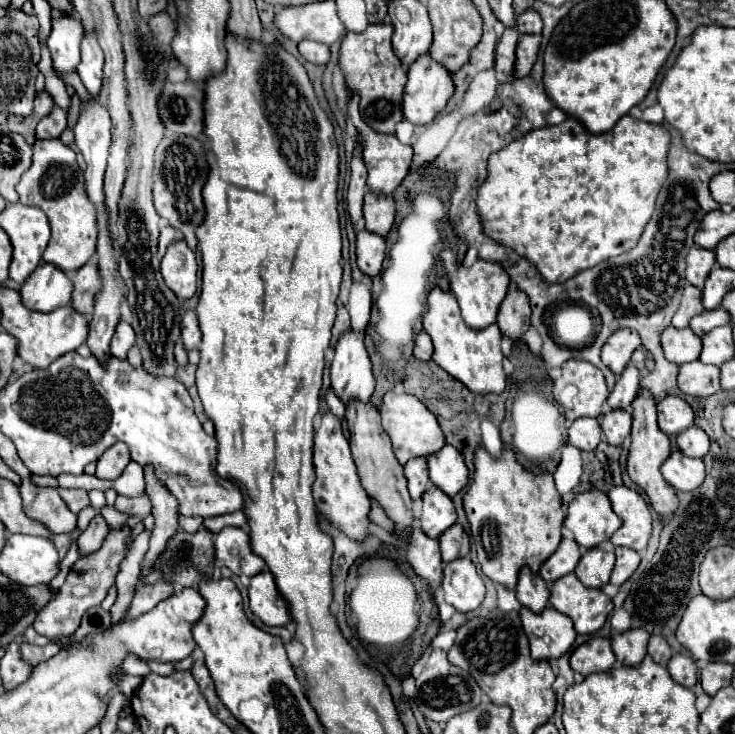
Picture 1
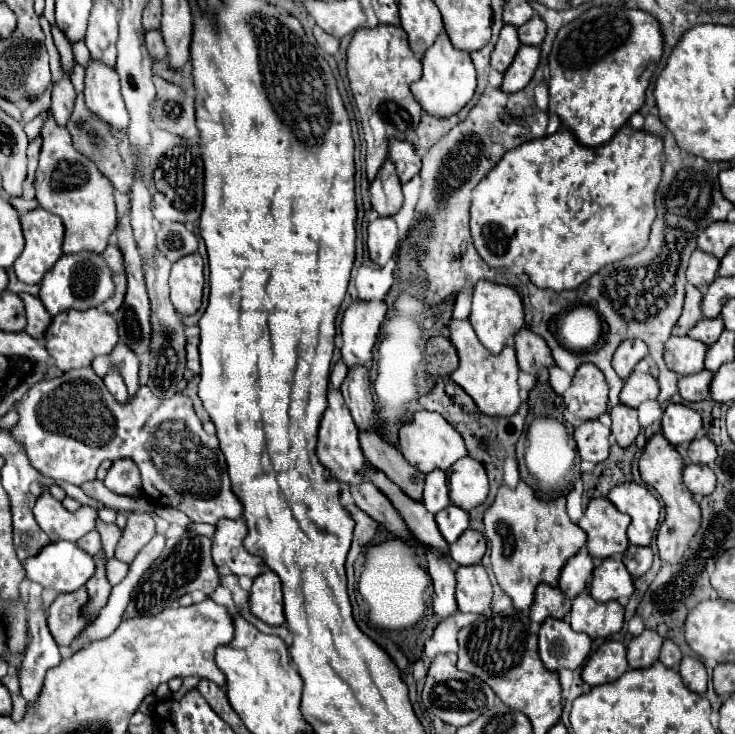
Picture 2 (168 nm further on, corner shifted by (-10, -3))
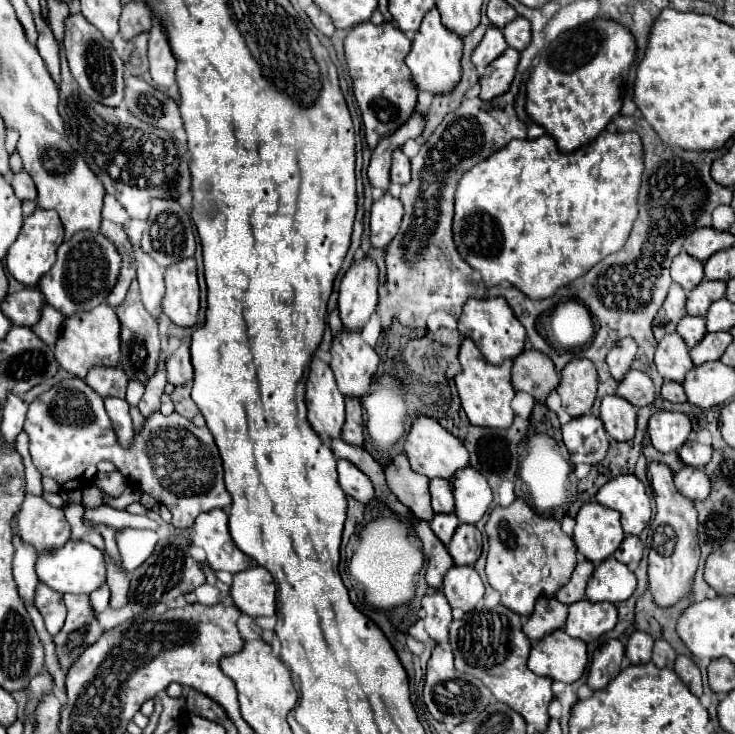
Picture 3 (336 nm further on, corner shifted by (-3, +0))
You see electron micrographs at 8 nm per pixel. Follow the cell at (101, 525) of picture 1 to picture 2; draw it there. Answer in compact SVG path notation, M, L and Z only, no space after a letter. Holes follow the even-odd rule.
M96 560L96 574L86 584L86 590L88 590L88 602L82 606L82 616L86 616L86 620L88 620L86 626L90 626L98 618L100 610L106 606L110 590L112 590L112 586L106 580L104 562Z

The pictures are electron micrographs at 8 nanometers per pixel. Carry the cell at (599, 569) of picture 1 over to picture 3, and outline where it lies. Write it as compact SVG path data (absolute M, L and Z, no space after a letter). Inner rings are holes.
M609 557L593 571L591 581L587 583L585 599L593 603L599 603L599 601L619 603L629 599L635 587L637 587L637 579L627 569L627 565L619 563L615 557Z

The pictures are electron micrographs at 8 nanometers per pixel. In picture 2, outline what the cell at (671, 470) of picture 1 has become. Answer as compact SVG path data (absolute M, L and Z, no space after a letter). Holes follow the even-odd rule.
M690 464L684 468L684 484L696 496L708 496L714 492L716 476L714 470L700 464Z

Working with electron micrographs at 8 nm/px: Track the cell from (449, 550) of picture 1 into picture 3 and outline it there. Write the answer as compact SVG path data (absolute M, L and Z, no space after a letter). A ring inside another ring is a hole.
M459 525L447 549L457 565L475 565L475 561L481 555L479 529L475 525Z

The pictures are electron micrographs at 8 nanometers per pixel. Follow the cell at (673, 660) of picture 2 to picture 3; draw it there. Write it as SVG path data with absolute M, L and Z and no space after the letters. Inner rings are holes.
M663 639L655 641L655 647L653 647L653 663L657 667L673 667L675 657L677 657L677 653L673 651L673 647L667 641L663 641Z

